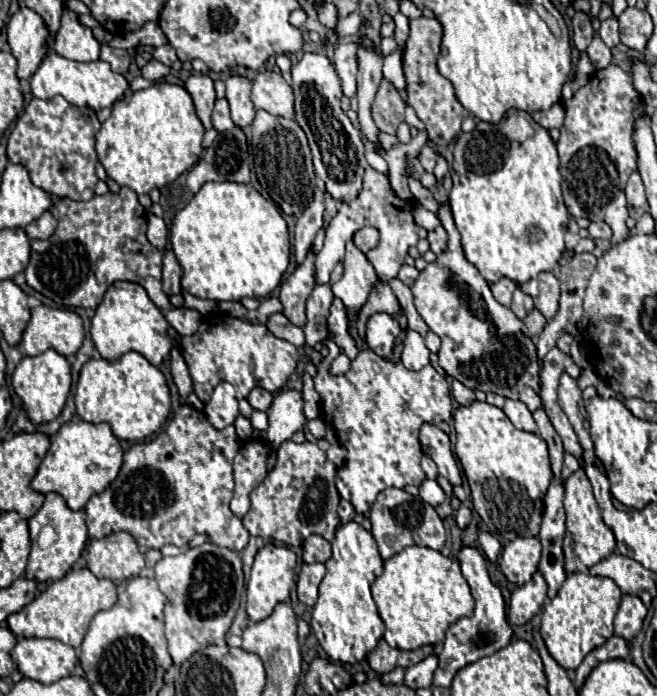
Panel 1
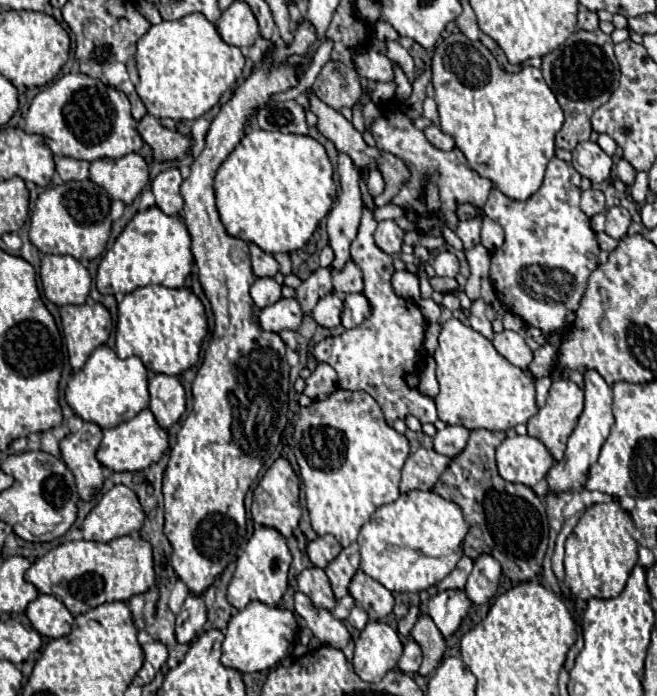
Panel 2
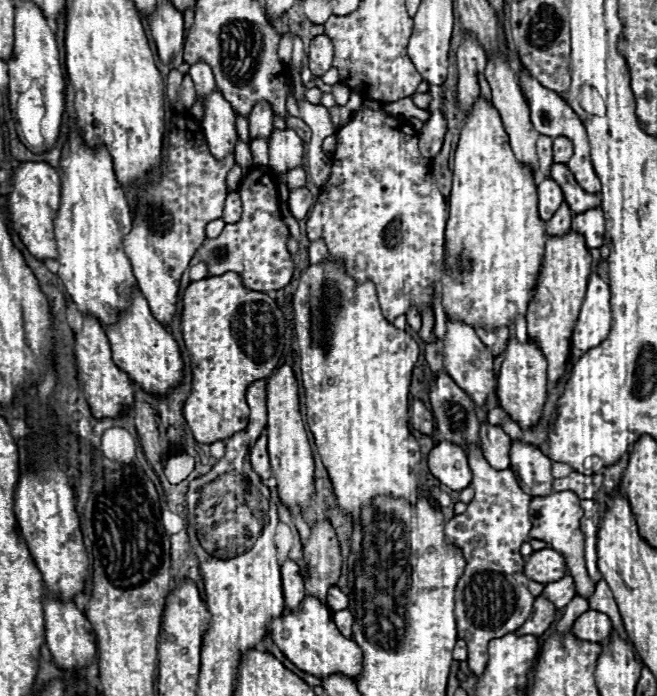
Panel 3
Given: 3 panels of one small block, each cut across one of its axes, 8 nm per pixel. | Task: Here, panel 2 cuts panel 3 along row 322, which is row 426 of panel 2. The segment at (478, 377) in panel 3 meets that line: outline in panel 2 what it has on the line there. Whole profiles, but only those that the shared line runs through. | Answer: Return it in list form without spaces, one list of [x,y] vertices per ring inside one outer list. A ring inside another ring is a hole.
[[[448,424],[444,430],[436,432],[434,450],[448,456],[448,458],[454,458],[464,450],[464,446],[468,442],[468,436],[470,436],[470,430],[466,426],[460,426],[460,424],[450,426]]]

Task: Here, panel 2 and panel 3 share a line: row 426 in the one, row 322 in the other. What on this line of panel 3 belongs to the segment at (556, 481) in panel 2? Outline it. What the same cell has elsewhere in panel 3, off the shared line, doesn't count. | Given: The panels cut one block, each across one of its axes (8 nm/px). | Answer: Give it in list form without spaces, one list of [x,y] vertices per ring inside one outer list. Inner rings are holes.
[[[590,274],[586,298],[582,302],[580,316],[572,332],[574,348],[586,352],[598,346],[608,336],[610,324],[612,324],[610,288],[598,274]]]

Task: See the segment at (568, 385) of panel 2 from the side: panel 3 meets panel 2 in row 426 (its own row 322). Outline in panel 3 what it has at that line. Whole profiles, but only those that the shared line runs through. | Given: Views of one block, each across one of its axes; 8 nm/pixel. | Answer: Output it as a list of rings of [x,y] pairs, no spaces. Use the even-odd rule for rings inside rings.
[[[576,230],[566,232],[564,236],[550,236],[546,242],[546,252],[540,268],[540,278],[534,288],[532,302],[528,304],[528,336],[540,346],[548,360],[548,380],[558,382],[564,376],[566,362],[572,348],[574,324],[586,294],[588,274],[592,258],[584,242],[584,236]]]

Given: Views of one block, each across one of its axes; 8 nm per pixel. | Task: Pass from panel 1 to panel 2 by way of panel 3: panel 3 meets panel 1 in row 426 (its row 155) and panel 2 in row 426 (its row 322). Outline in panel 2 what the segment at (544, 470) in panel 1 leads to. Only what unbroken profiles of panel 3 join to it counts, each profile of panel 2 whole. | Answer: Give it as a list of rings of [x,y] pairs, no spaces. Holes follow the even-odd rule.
[[[458,318],[442,324],[434,360],[440,384],[440,394],[434,402],[442,422],[462,424],[470,430],[510,430],[516,424],[528,422],[538,412],[532,378],[498,354],[488,338]]]

